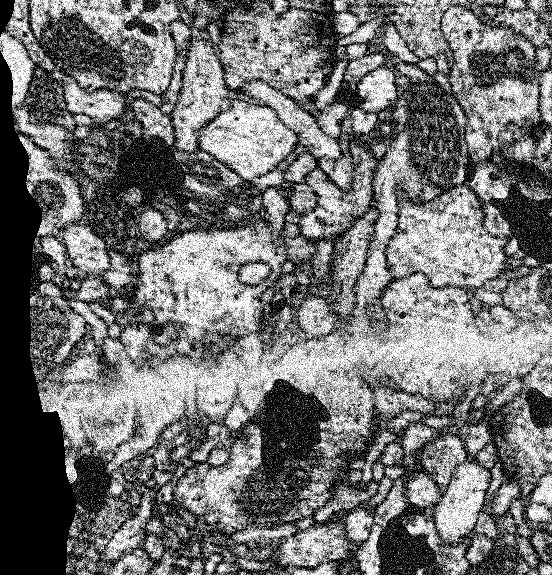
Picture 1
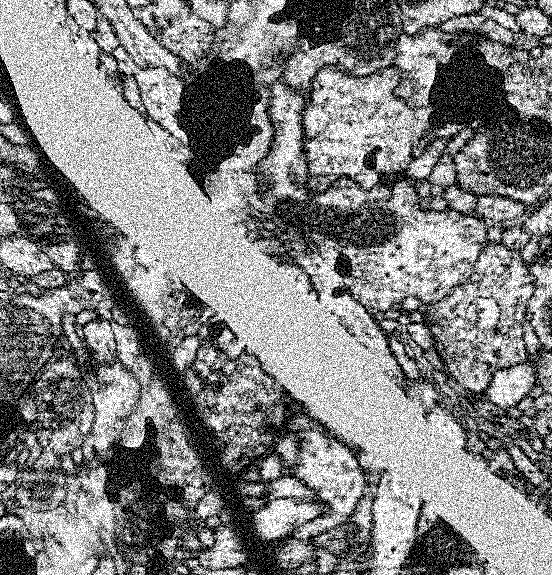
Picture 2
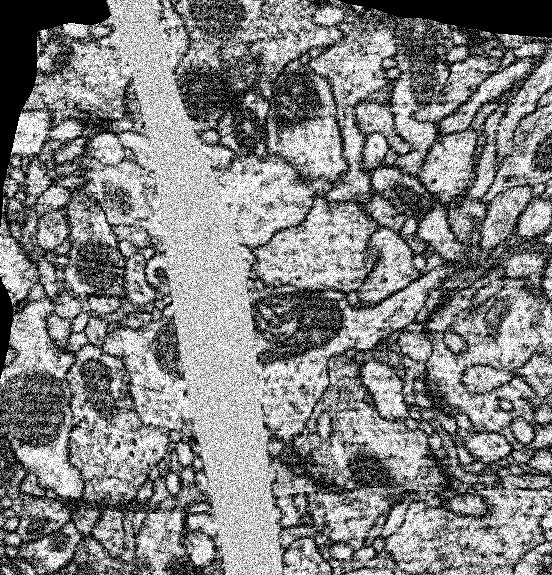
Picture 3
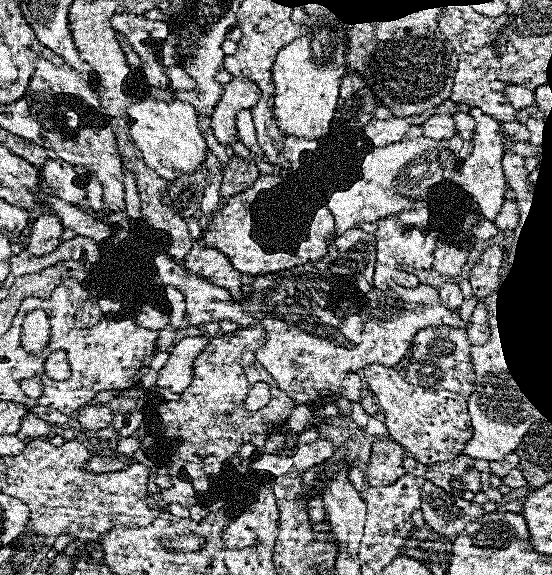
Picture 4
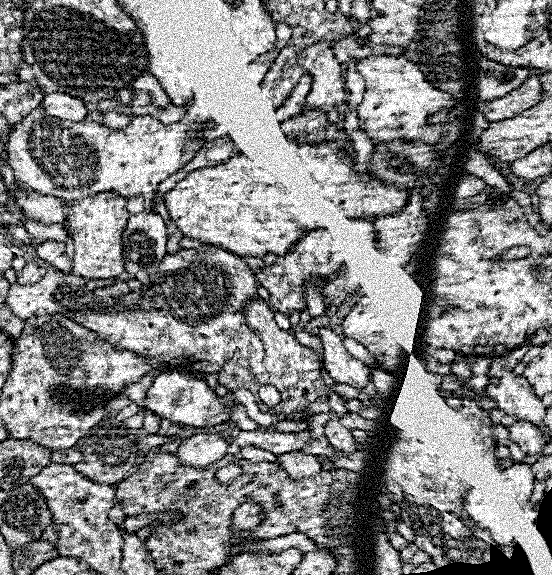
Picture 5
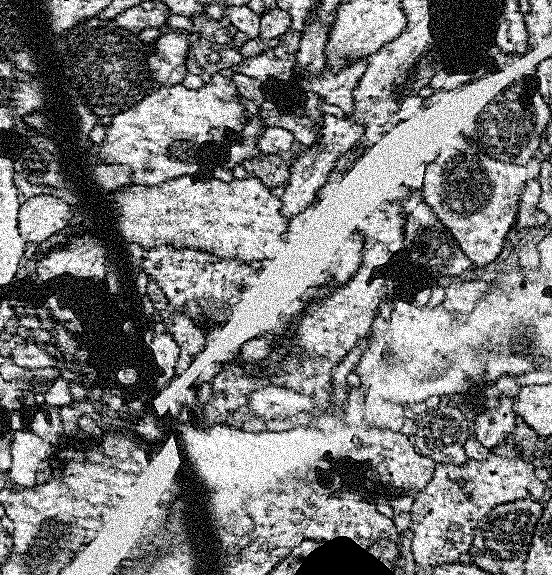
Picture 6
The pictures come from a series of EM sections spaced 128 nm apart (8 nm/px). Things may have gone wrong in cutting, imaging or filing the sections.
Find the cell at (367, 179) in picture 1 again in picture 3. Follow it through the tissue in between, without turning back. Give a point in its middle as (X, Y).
(391, 273)

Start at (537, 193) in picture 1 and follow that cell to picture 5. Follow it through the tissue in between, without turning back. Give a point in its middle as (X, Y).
(46, 157)

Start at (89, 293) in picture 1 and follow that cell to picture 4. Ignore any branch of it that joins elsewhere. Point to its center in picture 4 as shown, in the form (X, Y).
(47, 234)

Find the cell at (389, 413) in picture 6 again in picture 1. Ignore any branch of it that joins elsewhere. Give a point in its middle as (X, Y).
(359, 521)

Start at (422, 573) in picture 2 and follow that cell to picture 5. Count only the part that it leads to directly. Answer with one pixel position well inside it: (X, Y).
(25, 560)

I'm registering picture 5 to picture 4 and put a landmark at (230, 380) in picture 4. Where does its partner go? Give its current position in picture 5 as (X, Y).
(290, 375)

